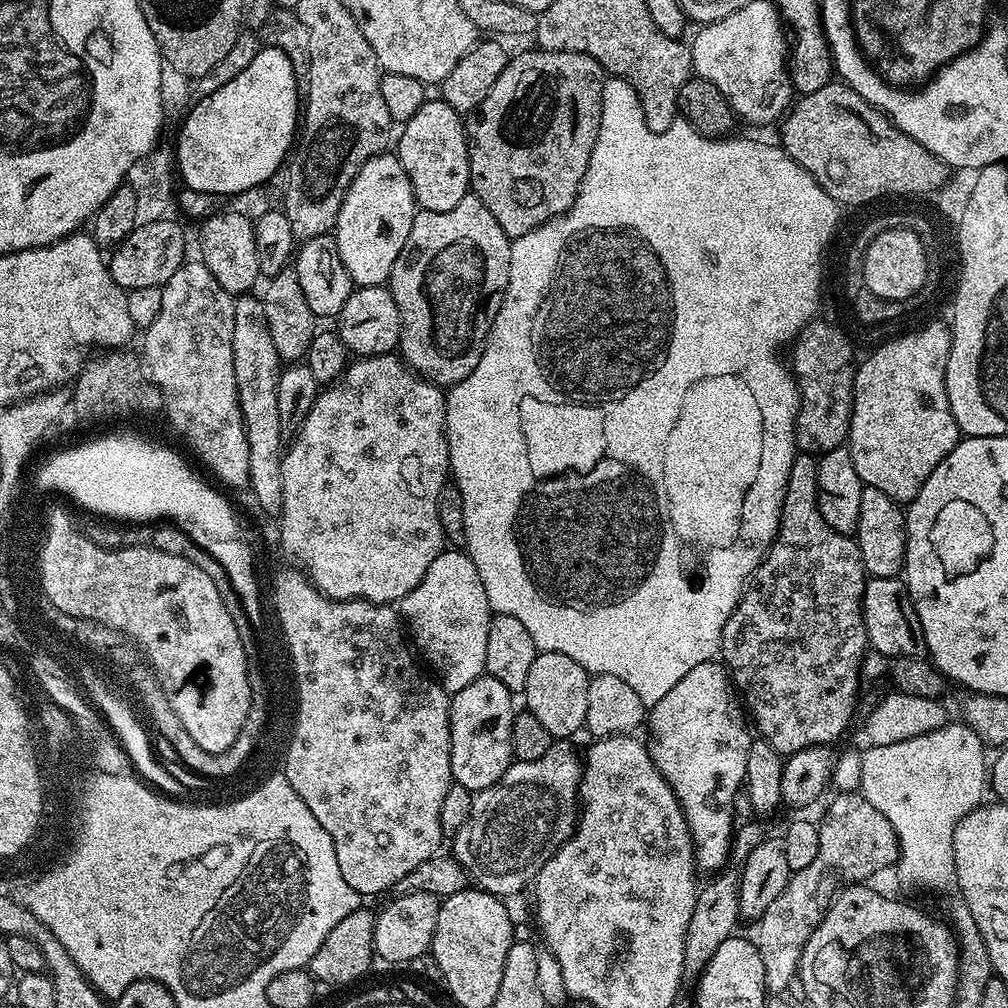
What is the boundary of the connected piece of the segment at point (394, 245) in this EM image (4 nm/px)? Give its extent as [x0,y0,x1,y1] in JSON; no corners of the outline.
[334,154,417,288]

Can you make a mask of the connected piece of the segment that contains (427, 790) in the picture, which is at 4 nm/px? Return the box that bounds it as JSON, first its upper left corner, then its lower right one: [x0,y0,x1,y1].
[274,571,454,898]

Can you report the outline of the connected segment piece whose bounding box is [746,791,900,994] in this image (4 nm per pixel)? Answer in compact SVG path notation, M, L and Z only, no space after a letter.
M841 791L828 804L824 824L819 825L818 858L806 866L806 870L793 872L788 885L766 906L766 910L747 929L746 935L762 957L764 986L769 993L784 994L798 976L802 949L814 934L818 922L826 914L828 905L836 899L836 893L849 884L871 881L875 872L888 868L900 859L898 838L894 826L886 822L879 810L859 791Z

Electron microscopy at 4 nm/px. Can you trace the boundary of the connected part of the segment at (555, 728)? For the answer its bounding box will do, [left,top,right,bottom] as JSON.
[522,652,590,738]

